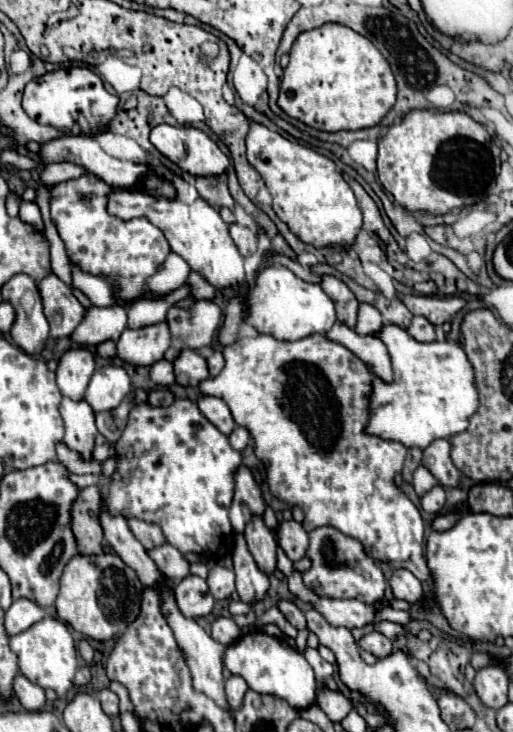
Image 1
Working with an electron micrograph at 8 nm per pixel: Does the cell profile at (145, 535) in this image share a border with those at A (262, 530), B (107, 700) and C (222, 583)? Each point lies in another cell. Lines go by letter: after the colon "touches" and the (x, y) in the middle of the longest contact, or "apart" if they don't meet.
A: apart
B: apart
C: apart

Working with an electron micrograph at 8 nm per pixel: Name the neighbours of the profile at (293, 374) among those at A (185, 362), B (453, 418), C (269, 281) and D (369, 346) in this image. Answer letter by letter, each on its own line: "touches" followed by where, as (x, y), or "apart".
A: touches (201, 381)
B: touches (369, 418)
C: touches (289, 340)
D: touches (352, 352)

